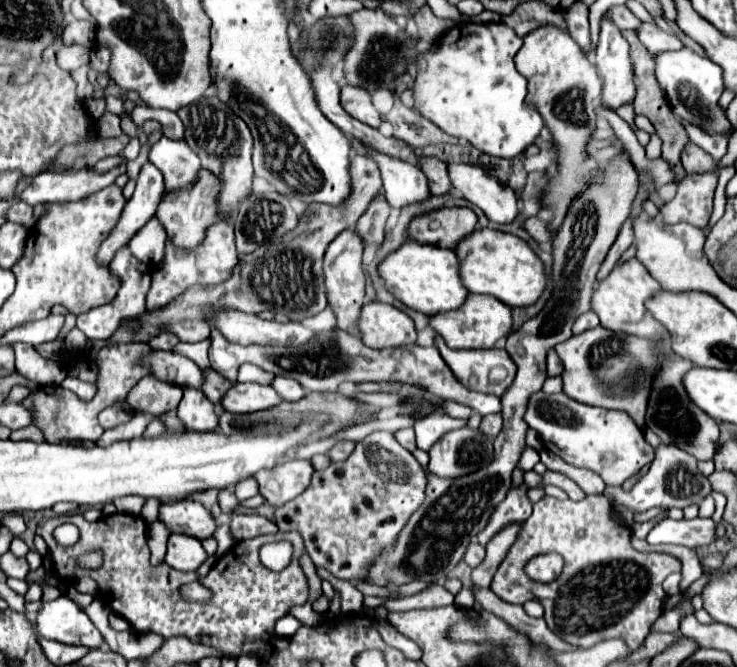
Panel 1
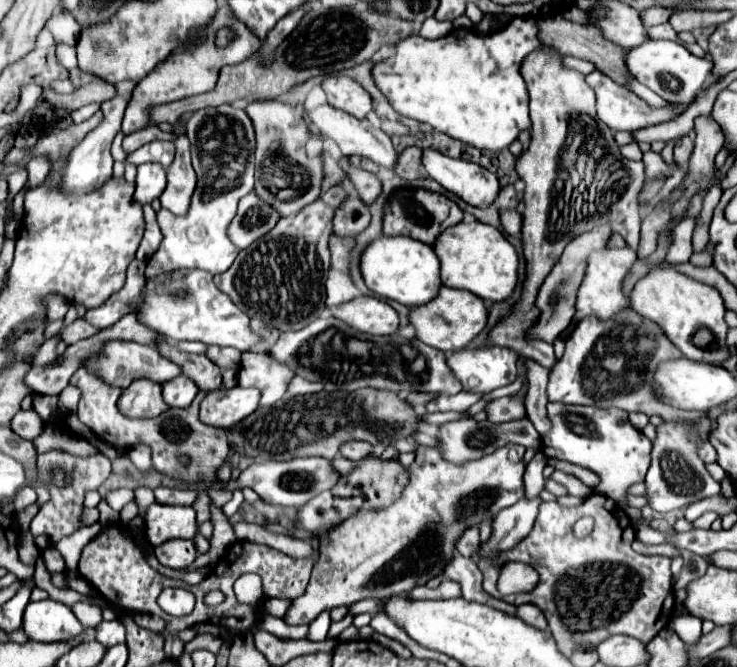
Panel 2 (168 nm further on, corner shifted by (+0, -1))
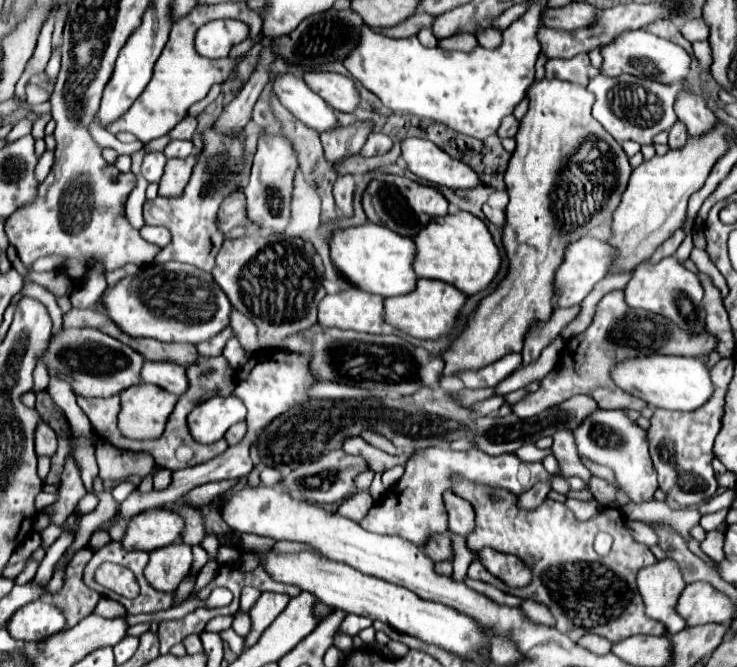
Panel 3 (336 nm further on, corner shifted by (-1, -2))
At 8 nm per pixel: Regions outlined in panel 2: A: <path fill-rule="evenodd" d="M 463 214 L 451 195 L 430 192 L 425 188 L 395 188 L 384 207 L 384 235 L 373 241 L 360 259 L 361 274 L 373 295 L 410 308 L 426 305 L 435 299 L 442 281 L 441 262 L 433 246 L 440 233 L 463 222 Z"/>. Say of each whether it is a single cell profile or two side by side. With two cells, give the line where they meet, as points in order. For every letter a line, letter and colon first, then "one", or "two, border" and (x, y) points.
A: two, border (384, 235), (410, 236), (432, 246)

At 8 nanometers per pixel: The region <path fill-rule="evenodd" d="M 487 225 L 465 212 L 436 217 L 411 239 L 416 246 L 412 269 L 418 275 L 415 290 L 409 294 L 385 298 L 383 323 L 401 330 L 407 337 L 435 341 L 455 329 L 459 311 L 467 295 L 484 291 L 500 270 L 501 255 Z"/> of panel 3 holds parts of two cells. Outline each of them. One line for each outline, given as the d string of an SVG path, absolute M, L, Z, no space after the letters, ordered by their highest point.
M460 211L436 217L411 238L416 246L412 269L419 278L441 280L465 295L484 291L498 274L501 264L500 251L486 226L474 214Z
M418 277L415 290L411 293L383 300L383 323L386 327L390 324L390 329L405 332L407 337L435 341L437 338L448 336L455 329L456 319L466 299L467 295L451 284Z

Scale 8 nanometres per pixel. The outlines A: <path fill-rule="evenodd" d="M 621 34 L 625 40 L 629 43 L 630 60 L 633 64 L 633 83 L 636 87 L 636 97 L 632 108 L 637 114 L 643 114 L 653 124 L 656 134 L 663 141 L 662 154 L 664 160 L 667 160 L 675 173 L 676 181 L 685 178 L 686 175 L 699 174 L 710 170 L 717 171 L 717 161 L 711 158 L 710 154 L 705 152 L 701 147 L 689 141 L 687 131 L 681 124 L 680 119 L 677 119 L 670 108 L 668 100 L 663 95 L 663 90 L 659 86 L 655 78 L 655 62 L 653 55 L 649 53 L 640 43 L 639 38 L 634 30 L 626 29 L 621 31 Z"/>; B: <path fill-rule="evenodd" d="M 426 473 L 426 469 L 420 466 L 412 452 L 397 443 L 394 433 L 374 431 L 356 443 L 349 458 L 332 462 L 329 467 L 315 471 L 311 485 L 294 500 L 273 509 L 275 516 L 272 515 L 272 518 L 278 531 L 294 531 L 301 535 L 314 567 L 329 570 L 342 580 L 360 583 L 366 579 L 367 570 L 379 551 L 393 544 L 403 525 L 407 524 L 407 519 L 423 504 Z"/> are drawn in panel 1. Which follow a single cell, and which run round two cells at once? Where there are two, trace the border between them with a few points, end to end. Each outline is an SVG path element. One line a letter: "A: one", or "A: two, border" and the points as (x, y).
A: two, border (689, 142), (682, 148), (679, 156), (679, 163), (686, 174)
B: one

